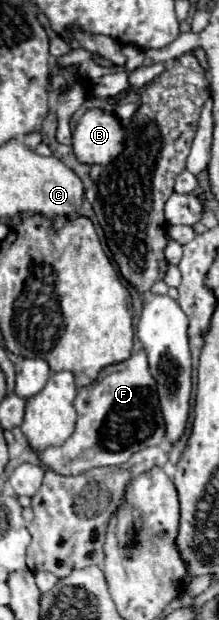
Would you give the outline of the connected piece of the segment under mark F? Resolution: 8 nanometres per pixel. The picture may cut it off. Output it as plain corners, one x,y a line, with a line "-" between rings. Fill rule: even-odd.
144,350
134,352
124,362
102,368
94,384
78,390
74,406
78,412
74,434
62,446
44,450
38,456
42,464
58,474
76,476
96,466
124,464
134,452
146,446
158,446
164,438
156,382
148,370

